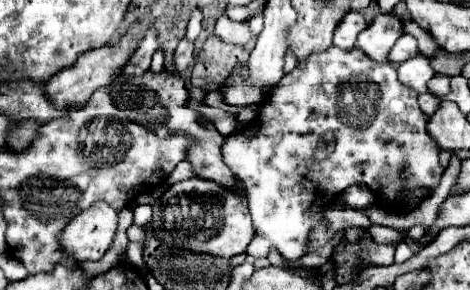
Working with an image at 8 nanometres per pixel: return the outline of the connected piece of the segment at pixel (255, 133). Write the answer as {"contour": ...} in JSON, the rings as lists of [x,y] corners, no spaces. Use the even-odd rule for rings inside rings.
{"contour":[[[329,48],[325,52],[311,54],[307,62],[303,62],[299,68],[295,68],[291,74],[283,76],[281,82],[271,90],[269,98],[263,102],[261,112],[241,130],[225,138],[223,144],[223,162],[229,166],[229,170],[245,184],[247,192],[247,202],[249,202],[249,212],[253,216],[253,226],[255,226],[255,236],[253,242],[247,248],[247,254],[253,258],[265,258],[267,250],[277,248],[283,258],[287,260],[299,260],[301,256],[307,254],[307,234],[311,234],[311,226],[317,226],[323,222],[323,204],[331,204],[345,188],[353,184],[363,184],[369,186],[373,192],[381,194],[383,198],[391,198],[397,202],[405,202],[411,198],[411,192],[415,188],[425,188],[425,190],[435,190],[439,186],[443,168],[439,166],[439,146],[435,146],[435,140],[427,134],[427,116],[421,112],[417,104],[417,92],[411,88],[405,88],[397,80],[397,70],[387,64],[387,62],[371,62],[363,50],[353,48],[353,50],[339,50],[339,48]]]}

